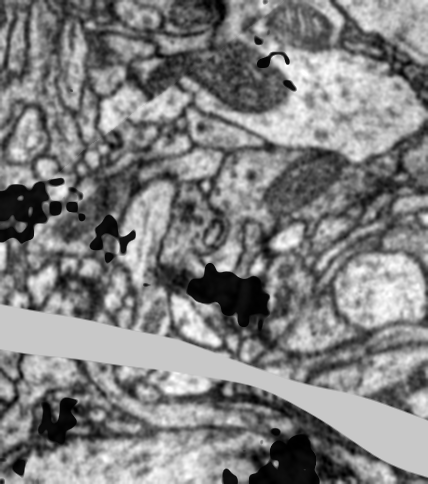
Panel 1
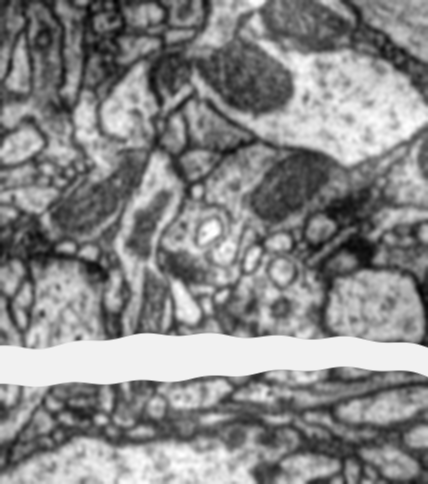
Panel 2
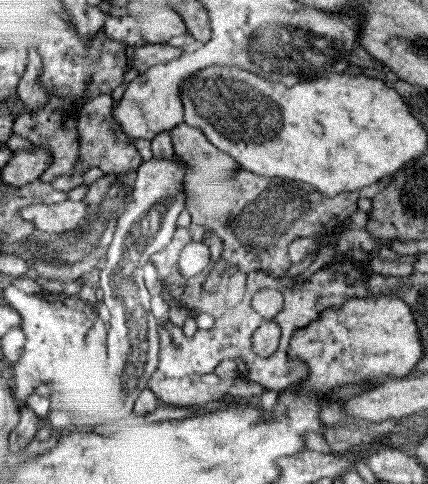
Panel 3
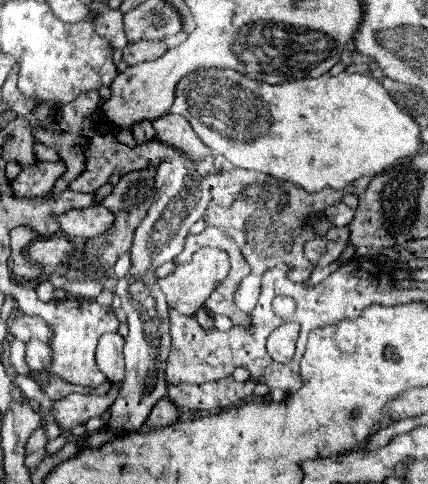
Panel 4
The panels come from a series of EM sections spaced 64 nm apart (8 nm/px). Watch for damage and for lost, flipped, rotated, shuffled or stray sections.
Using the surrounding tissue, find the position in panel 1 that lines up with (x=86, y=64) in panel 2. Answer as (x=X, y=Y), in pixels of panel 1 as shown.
(x=87, y=59)

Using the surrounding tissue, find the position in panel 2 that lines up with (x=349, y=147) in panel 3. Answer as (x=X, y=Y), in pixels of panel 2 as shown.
(x=362, y=122)

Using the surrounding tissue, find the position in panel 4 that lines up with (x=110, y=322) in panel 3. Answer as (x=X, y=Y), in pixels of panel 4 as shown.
(x=127, y=326)

